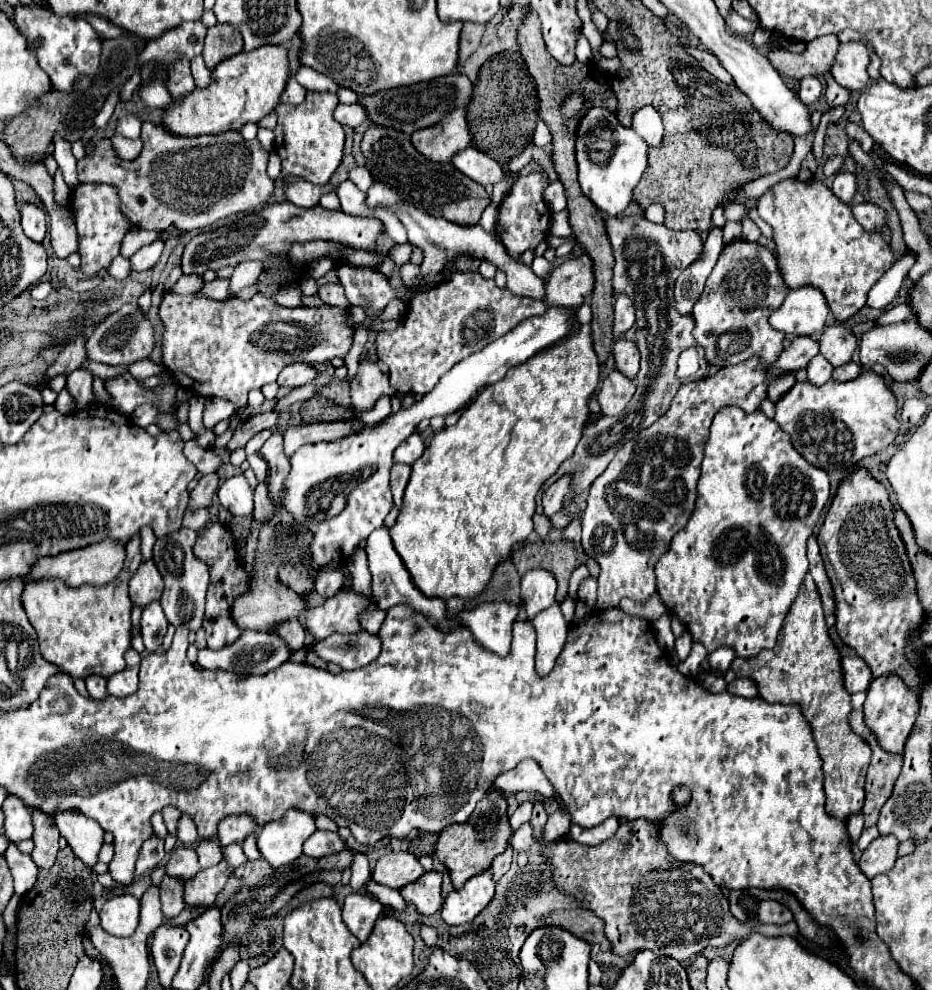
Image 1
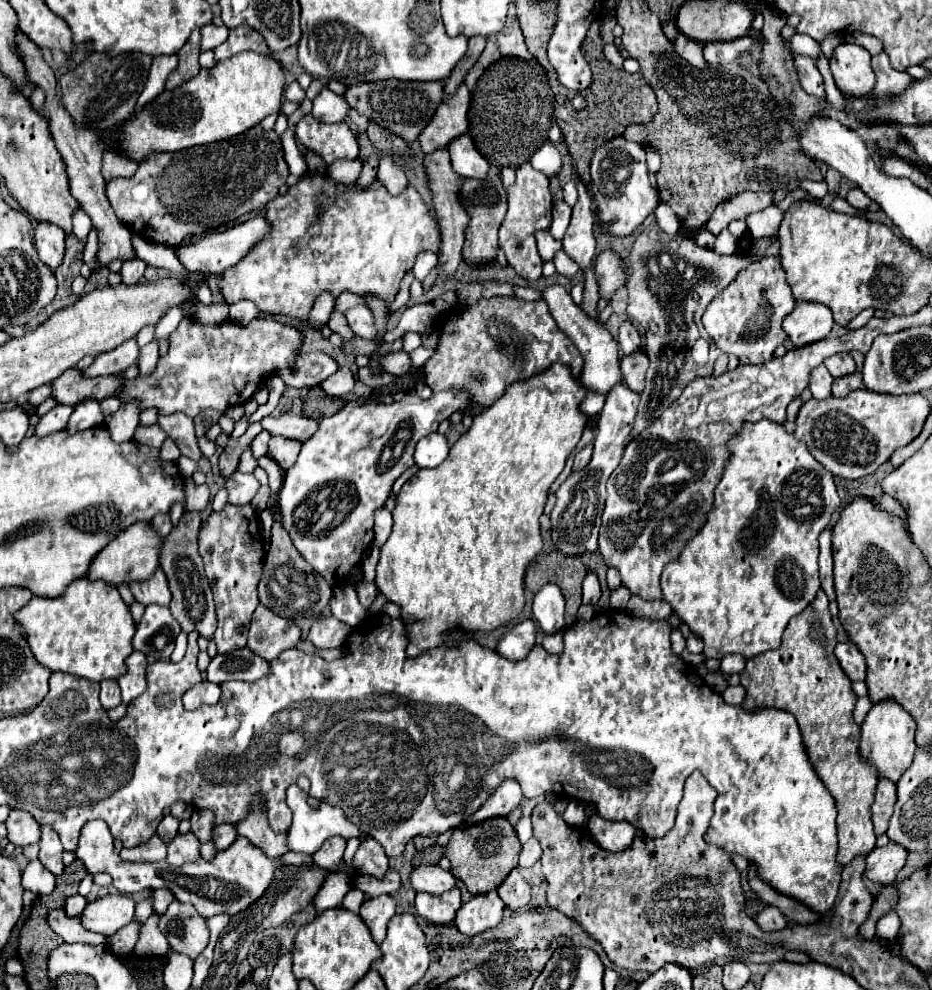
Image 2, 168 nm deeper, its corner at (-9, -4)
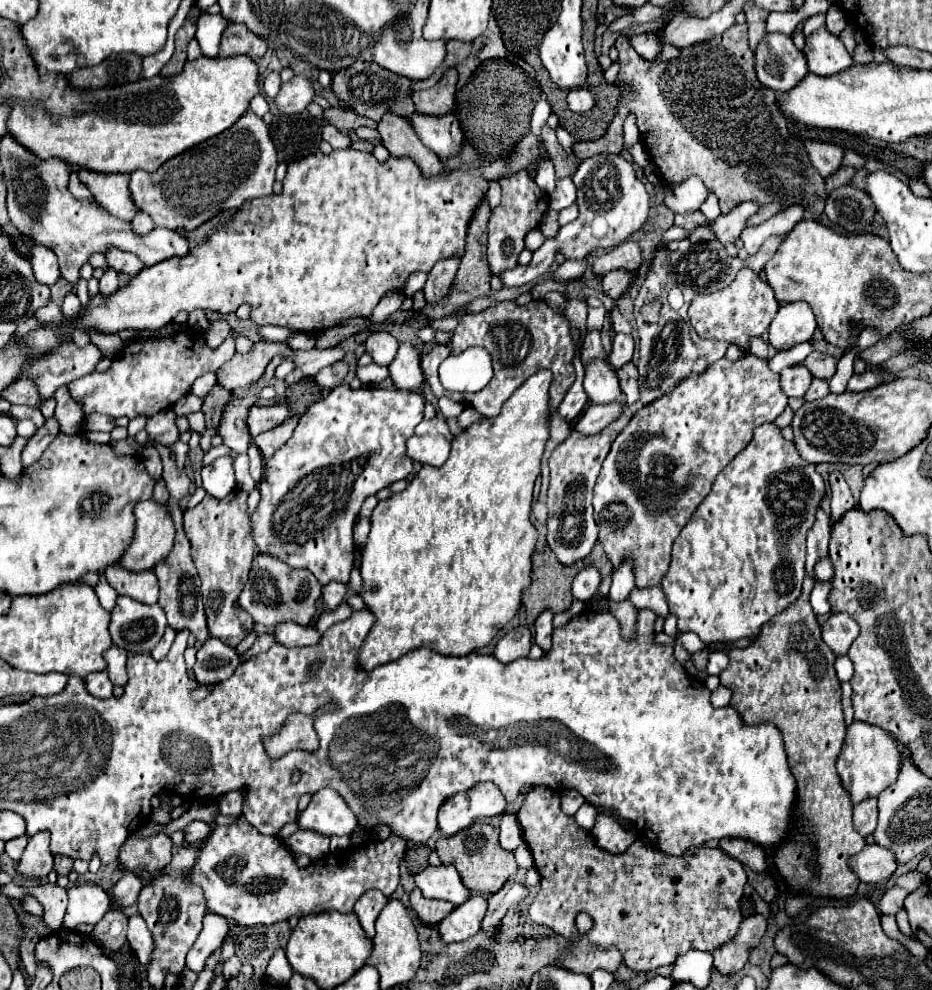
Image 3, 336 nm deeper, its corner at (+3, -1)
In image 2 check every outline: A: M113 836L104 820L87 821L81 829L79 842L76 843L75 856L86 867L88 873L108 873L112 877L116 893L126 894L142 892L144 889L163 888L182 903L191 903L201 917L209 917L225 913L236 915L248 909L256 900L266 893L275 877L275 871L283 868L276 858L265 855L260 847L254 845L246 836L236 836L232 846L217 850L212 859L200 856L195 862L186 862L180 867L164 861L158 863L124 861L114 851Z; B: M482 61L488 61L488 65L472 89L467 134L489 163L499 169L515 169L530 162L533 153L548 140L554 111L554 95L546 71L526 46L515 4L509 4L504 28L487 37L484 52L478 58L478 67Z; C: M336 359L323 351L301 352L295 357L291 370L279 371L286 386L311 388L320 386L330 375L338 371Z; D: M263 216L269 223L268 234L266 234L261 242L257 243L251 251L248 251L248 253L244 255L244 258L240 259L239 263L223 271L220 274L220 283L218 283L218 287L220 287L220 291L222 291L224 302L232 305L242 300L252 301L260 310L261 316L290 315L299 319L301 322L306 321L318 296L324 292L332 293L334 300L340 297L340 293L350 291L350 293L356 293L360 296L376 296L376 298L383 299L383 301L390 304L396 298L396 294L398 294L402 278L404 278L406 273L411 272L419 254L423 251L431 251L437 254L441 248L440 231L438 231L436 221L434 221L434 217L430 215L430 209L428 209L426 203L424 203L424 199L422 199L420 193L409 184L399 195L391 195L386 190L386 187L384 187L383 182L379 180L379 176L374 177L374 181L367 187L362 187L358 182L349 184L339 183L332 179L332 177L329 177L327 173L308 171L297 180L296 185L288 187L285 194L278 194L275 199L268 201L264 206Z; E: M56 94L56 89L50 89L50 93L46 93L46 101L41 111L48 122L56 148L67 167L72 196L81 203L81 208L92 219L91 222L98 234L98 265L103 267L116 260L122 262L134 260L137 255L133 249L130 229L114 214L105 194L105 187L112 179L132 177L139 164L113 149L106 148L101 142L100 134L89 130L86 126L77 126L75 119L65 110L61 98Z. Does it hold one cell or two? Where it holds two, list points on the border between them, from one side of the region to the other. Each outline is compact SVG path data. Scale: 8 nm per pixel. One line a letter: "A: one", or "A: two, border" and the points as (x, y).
A: one
B: one
C: one
D: one
E: two, border (106, 148), (101, 156), (100, 167), (101, 176), (105, 184)

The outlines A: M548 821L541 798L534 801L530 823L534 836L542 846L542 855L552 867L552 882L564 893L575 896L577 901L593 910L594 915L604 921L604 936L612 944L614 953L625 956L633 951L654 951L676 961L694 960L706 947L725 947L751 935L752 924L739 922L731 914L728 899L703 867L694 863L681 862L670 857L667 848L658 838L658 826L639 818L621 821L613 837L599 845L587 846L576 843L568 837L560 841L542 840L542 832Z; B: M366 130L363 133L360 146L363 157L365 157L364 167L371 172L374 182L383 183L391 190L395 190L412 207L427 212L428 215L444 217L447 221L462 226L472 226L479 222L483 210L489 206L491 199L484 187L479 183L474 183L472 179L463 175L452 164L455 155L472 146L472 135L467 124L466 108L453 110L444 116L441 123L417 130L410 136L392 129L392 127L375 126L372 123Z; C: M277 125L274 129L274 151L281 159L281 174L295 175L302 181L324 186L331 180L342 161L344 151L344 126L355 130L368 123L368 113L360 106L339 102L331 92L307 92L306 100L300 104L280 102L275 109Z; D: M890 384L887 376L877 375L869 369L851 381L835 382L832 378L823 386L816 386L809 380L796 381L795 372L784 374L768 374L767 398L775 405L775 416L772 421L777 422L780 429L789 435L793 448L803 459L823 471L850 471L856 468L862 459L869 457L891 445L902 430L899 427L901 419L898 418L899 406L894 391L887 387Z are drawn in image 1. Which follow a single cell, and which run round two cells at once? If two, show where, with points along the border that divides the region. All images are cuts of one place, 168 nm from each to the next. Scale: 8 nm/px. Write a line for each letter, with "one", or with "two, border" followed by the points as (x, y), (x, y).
A: one
B: two, border (410, 136), (410, 142), (426, 158), (435, 162), (451, 163)
C: two, border (339, 102), (334, 108), (333, 117), (343, 126)
D: two, border (796, 381), (785, 392), (774, 404)

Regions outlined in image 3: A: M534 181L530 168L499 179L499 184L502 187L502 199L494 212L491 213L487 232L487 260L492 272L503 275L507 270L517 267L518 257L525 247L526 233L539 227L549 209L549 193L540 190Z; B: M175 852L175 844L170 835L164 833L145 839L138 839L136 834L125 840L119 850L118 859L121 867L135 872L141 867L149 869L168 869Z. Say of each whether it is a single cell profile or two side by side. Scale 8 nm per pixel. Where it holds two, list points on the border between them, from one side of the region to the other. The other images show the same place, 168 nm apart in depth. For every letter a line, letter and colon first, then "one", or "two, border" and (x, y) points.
A: one
B: one

